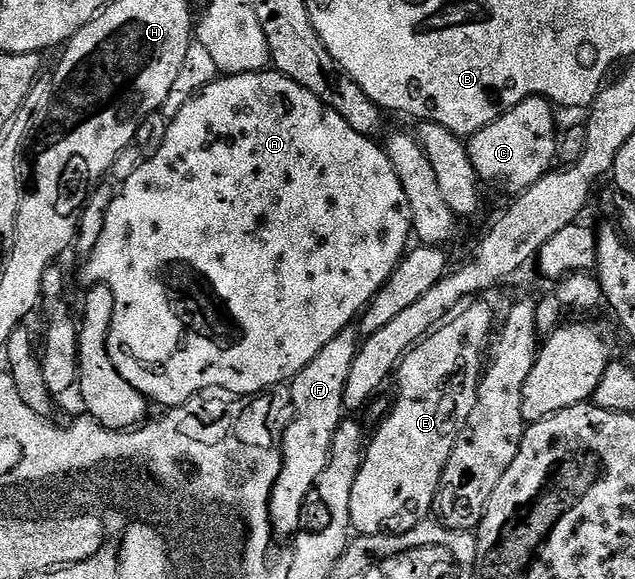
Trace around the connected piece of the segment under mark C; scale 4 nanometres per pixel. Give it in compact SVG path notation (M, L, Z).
M533 96L469 137L472 166L479 181L486 183L487 180L490 184L507 188L513 194L521 194L551 171L555 167L560 147L560 132L557 132L554 112L555 105L550 101L543 96Z

